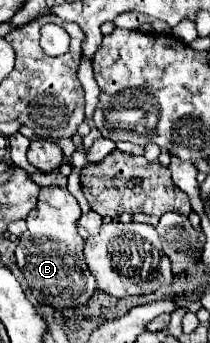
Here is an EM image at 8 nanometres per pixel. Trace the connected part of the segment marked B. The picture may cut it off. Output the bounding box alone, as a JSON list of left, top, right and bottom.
[16,187,96,309]

